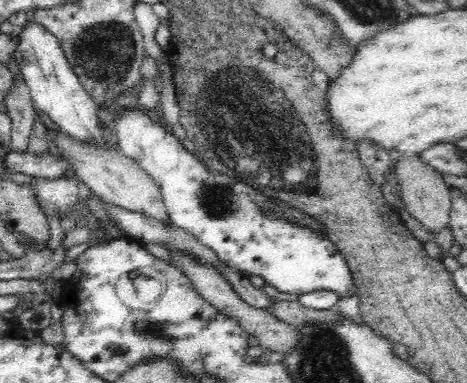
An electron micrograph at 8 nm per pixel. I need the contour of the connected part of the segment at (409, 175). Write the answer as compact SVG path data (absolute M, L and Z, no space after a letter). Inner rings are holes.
M419 153L415 155L401 154L395 165L395 174L400 186L403 206L408 212L422 222L426 230L438 232L449 226L451 213L451 187L444 182L442 173L426 165Z

